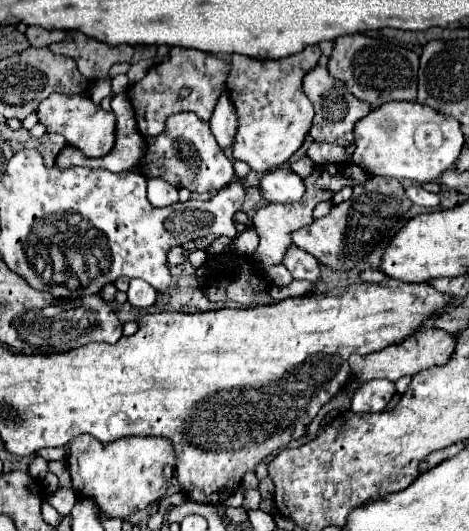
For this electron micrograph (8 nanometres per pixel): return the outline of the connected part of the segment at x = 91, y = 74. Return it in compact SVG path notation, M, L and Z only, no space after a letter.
M68 32L66 40L50 44L50 50L74 58L78 70L88 80L108 78L108 72L116 62L130 62L134 56L132 46L108 46L82 32Z

